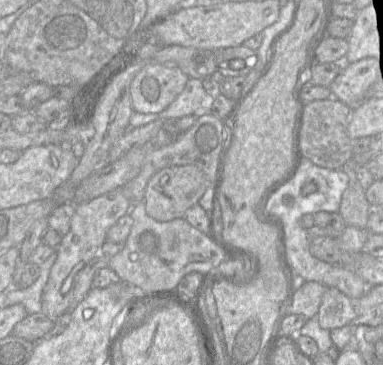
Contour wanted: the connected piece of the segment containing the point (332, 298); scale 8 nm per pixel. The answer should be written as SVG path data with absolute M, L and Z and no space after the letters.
M334 287L323 294L316 319L322 329L332 330L349 325L357 316L354 302Z

